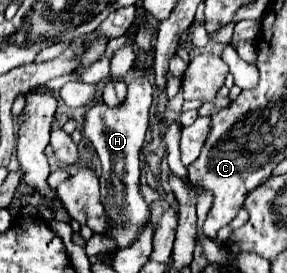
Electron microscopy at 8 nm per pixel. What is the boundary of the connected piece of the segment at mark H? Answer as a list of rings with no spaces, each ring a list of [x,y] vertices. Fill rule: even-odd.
[[[136,76],[130,80],[126,98],[120,102],[120,106],[110,108],[104,102],[96,102],[84,114],[82,132],[92,142],[102,162],[100,194],[106,212],[110,212],[110,218],[116,220],[108,236],[118,242],[118,250],[130,246],[138,238],[144,222],[150,218],[150,206],[146,206],[144,198],[140,196],[138,182],[140,182],[140,148],[144,144],[144,136],[148,130],[148,110],[152,106],[152,100],[154,100],[154,86],[150,84],[148,78]]]

